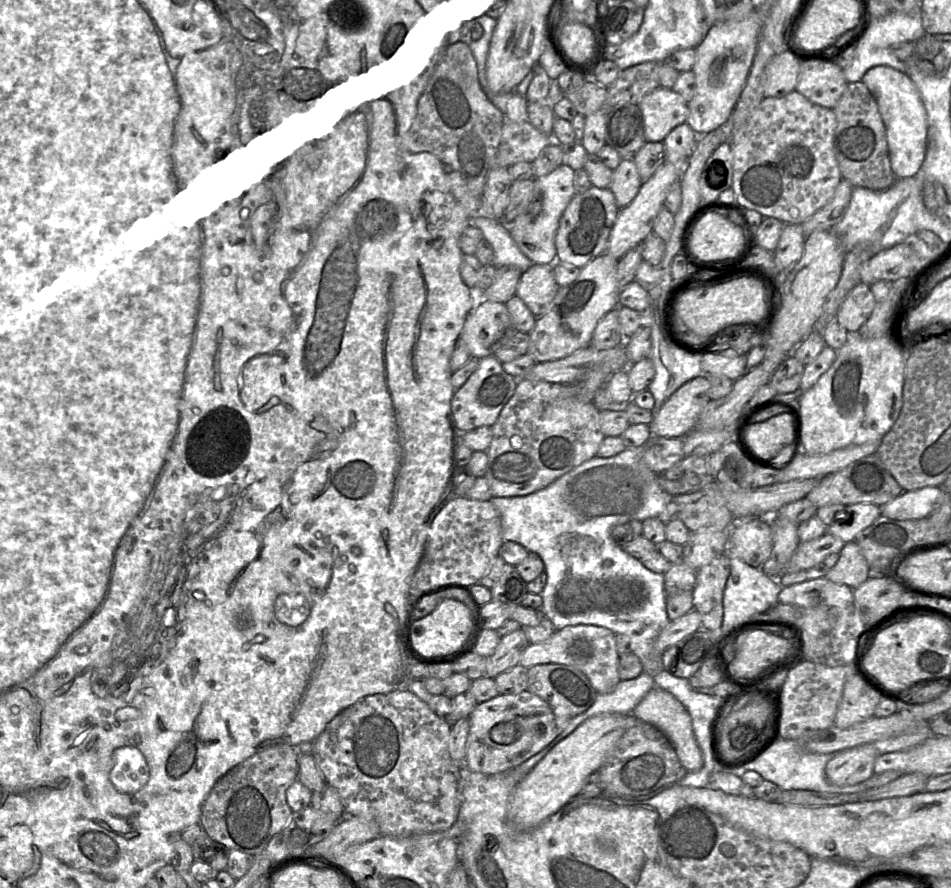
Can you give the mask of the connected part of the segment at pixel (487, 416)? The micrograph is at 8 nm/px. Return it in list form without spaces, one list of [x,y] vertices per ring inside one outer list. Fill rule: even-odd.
[[[494,355],[480,358],[476,370],[455,390],[451,399],[451,412],[457,431],[462,433],[481,426],[491,427],[513,395],[517,382],[518,379],[506,373]]]

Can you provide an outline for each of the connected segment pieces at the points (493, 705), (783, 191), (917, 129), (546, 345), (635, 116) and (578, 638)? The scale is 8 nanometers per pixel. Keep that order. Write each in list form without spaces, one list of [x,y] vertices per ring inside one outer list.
[[[524,690],[519,694],[499,694],[477,703],[468,719],[465,767],[497,774],[515,768],[540,752],[564,730],[571,718],[556,715],[545,700]]]
[[[796,90],[783,97],[764,97],[749,118],[740,140],[731,145],[731,189],[736,202],[764,218],[772,217],[784,224],[801,225],[829,202],[842,180],[833,148],[836,125],[833,109],[812,103]]]
[[[889,66],[870,68],[862,77],[875,98],[886,130],[890,165],[897,179],[911,177],[920,170],[926,155],[928,119],[922,98],[905,72]]]
[[[602,253],[580,268],[579,275],[569,285],[559,287],[547,311],[536,317],[535,326],[529,332],[528,352],[536,362],[547,362],[566,357],[578,349],[590,345],[593,331],[599,320],[610,310],[619,306],[619,287],[616,275],[618,260],[608,253]]]
[[[618,103],[613,107],[605,107],[605,119],[606,144],[613,147],[620,158],[633,159],[634,155],[646,142],[639,105],[634,103]]]
[[[579,624],[555,631],[549,639],[541,643],[529,644],[519,664],[525,668],[549,663],[572,666],[588,678],[597,694],[608,694],[620,681],[619,660],[620,655],[617,651],[614,632],[601,626]]]

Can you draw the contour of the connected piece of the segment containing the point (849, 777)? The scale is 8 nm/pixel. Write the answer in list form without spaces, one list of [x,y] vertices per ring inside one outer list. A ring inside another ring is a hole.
[[[873,743],[834,753],[826,764],[825,775],[837,786],[858,784],[874,774],[874,763],[880,754]]]

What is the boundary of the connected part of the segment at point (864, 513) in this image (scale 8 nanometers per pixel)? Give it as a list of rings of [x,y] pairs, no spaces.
[[[872,503],[846,505],[845,510],[837,513],[835,521],[827,527],[827,533],[841,538],[845,543],[855,541],[880,515],[880,506]]]

